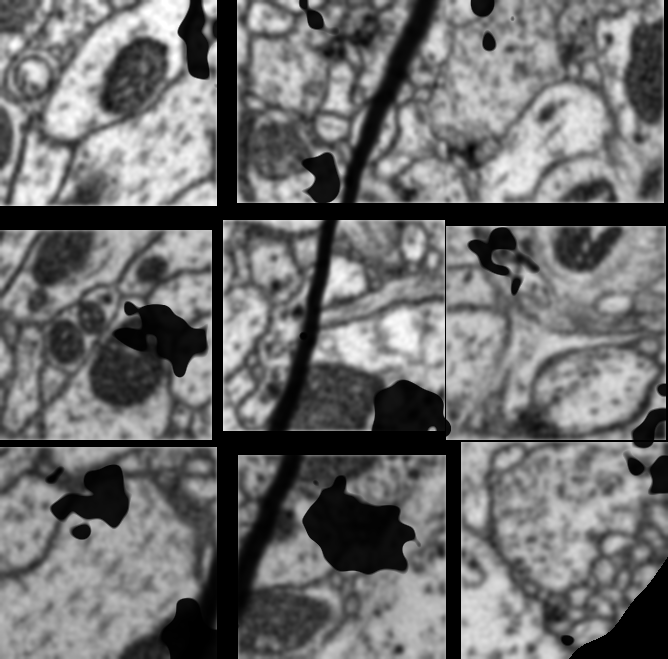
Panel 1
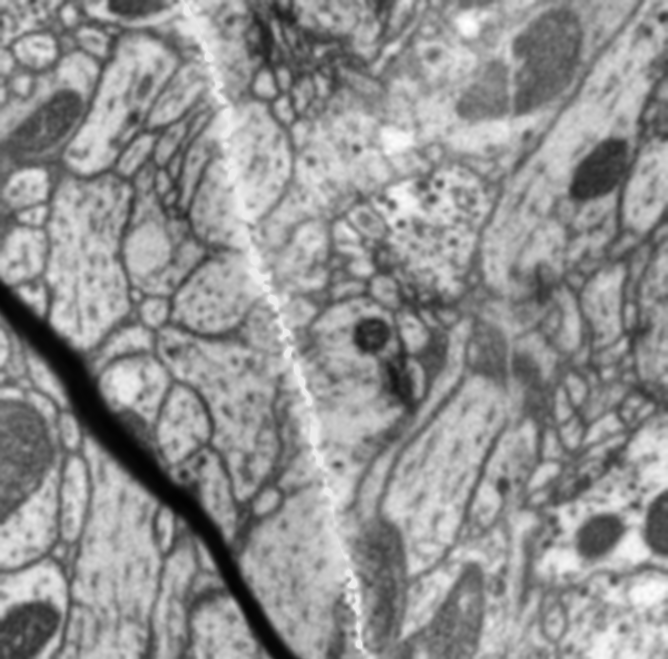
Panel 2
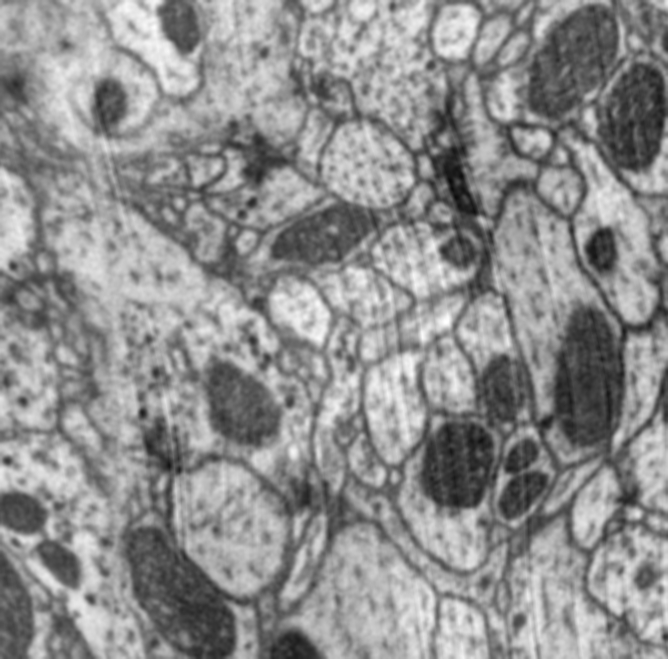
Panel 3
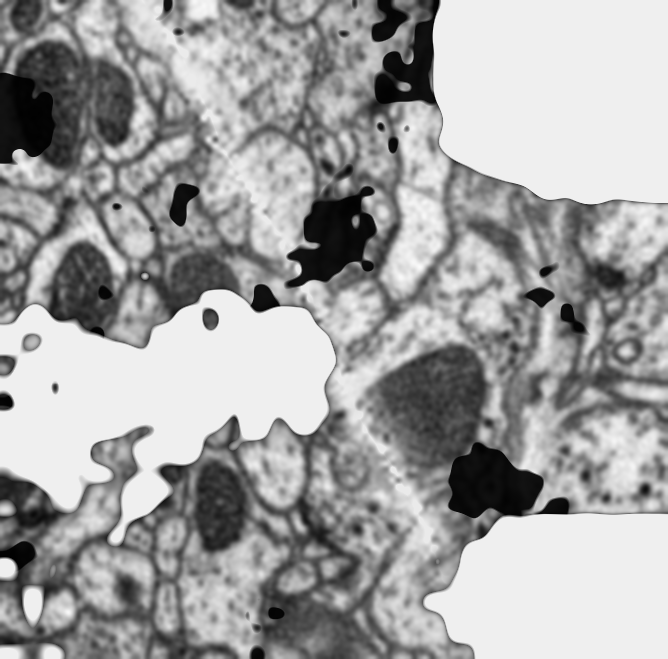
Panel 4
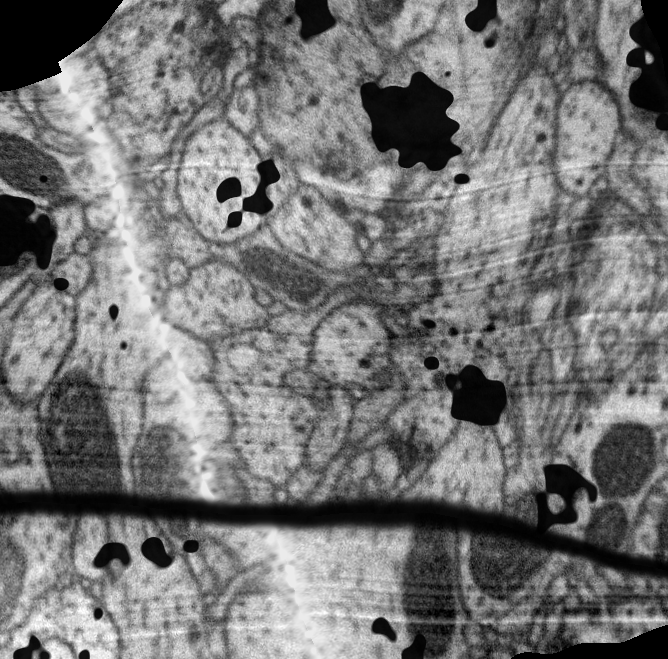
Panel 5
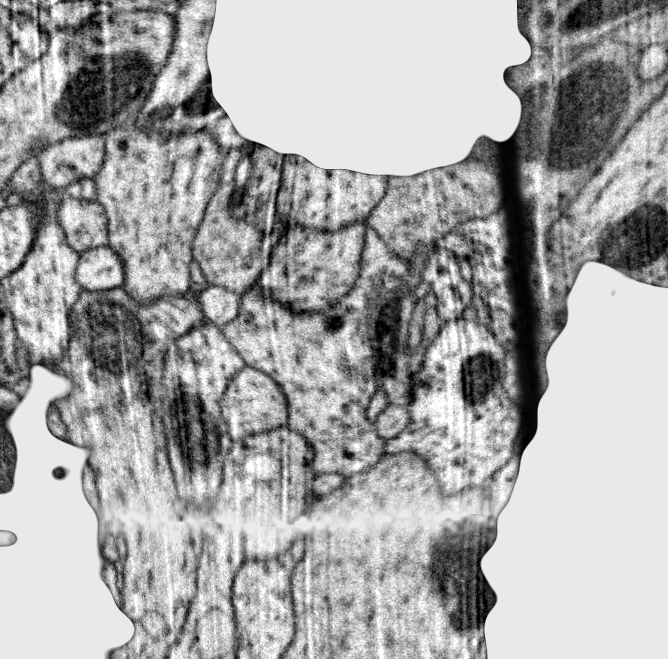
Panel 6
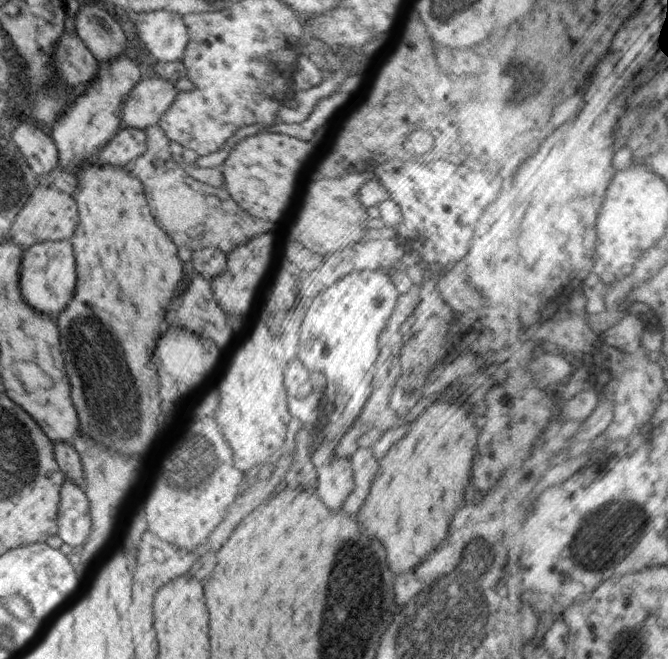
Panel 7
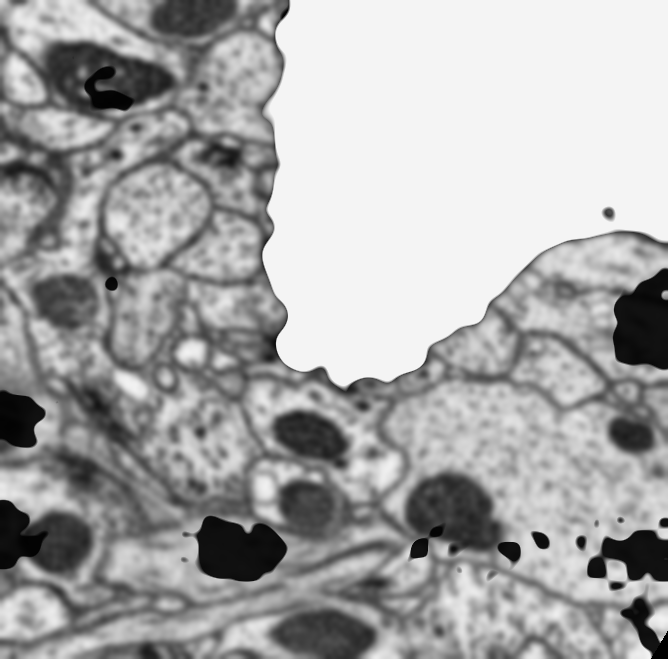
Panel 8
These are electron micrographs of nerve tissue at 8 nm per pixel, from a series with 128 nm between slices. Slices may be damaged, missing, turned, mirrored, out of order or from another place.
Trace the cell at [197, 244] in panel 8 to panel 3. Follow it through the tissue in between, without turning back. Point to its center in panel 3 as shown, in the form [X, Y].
[422, 259]

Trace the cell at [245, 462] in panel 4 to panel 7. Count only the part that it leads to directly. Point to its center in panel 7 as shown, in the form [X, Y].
[255, 418]

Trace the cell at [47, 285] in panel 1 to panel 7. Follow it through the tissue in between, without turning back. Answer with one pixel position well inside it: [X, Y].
[127, 264]

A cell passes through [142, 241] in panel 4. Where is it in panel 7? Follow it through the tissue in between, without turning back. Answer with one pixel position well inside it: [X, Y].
[52, 216]

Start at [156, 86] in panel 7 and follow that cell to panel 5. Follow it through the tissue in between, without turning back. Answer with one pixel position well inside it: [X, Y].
[30, 172]

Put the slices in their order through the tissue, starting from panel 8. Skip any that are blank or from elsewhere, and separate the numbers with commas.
8, 6, 2, 7, 5, 3, 1, 4

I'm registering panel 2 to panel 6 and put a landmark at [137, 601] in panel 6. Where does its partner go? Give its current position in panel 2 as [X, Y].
[90, 597]

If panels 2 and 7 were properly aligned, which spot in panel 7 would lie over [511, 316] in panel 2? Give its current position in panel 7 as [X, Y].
[518, 305]

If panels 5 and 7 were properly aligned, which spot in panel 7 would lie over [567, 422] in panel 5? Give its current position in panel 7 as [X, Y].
[561, 480]

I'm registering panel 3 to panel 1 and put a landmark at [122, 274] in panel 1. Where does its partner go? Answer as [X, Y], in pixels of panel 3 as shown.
[527, 400]

